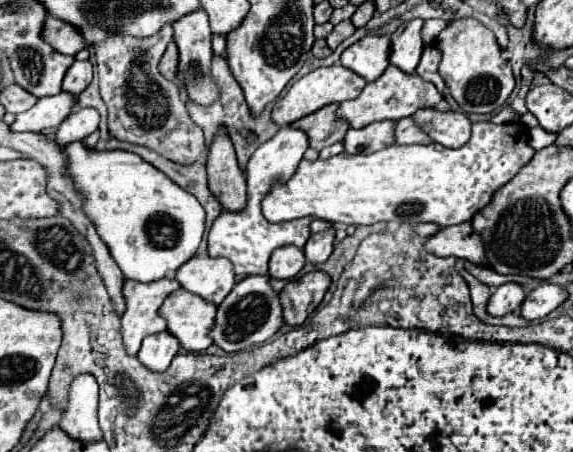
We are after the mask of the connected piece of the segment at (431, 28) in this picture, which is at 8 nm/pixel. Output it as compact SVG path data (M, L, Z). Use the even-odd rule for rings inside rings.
M427 20L427 22L423 24L423 30L421 30L423 44L425 44L425 46L435 44L435 40L437 40L439 32L441 32L445 26L447 26L447 22L445 22L445 20Z

